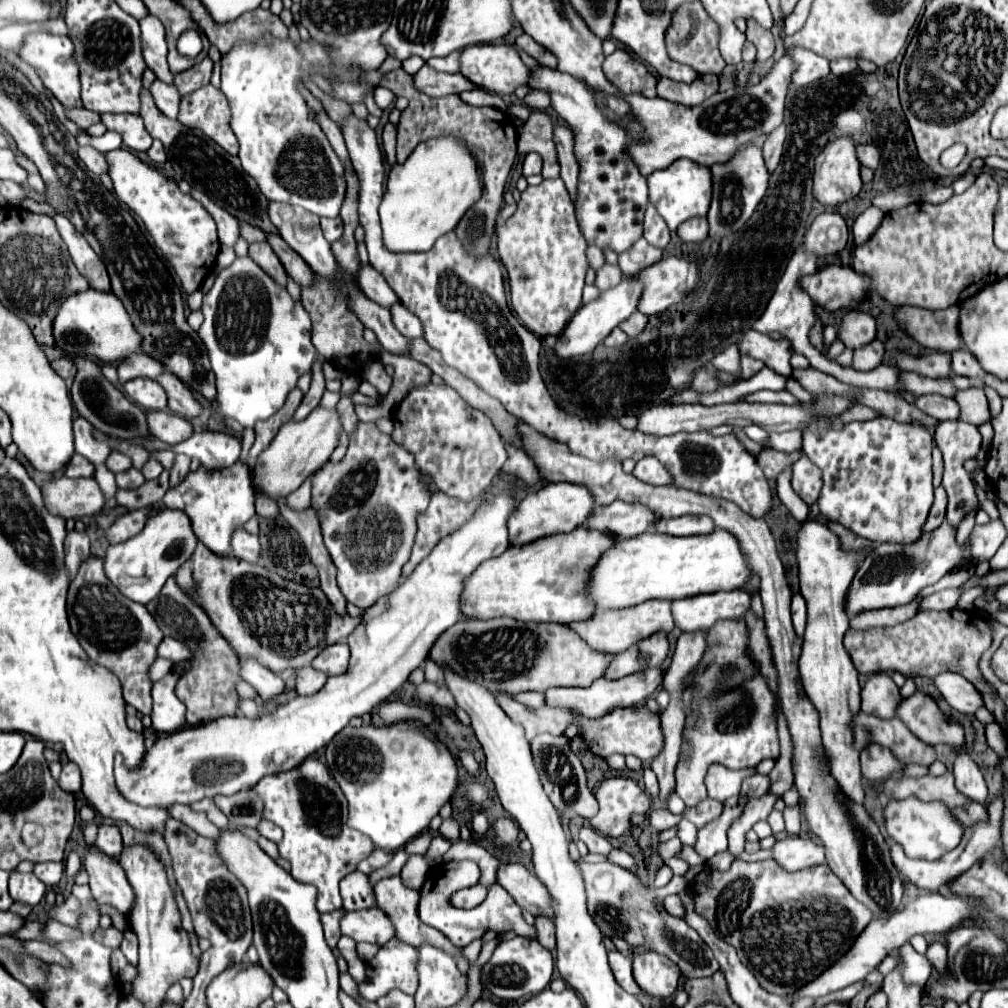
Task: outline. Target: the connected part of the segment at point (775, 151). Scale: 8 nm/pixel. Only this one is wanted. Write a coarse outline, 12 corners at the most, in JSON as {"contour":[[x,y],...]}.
{"contour":[[785,127],[775,129],[763,145],[769,175],[775,171],[785,141]]}

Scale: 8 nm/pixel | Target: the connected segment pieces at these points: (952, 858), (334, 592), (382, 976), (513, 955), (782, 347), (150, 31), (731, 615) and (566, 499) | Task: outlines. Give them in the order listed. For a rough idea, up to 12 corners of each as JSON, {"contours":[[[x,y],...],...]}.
{"contours":[[[1003,797],[987,821],[965,829],[957,849],[937,861],[911,859],[891,843],[891,857],[913,885],[945,893],[947,883],[1001,841]],[[277,501],[285,521],[301,537],[319,571],[321,589],[337,613],[345,597],[335,581],[335,565],[323,545],[313,509],[295,513]],[[389,941],[367,963],[359,993],[415,995],[417,949]],[[537,939],[497,945],[483,989],[503,1001],[541,993],[553,975]],[[745,331],[739,353],[791,375],[789,341]],[[153,15],[139,21],[147,67],[173,85],[165,27]],[[721,591],[673,601],[681,631],[719,619],[743,619],[747,591]],[[545,483],[509,515],[513,547],[569,533],[595,499],[575,483]]]}

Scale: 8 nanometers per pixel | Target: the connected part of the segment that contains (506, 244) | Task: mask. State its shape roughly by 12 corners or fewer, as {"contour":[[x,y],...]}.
{"contour":[[559,179],[497,227],[511,307],[559,335],[581,307],[585,239]]}

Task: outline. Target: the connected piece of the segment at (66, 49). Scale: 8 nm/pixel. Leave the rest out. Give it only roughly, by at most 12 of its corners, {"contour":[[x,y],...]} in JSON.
{"contour":[[33,33],[19,57],[65,109],[81,83],[67,35]]}

